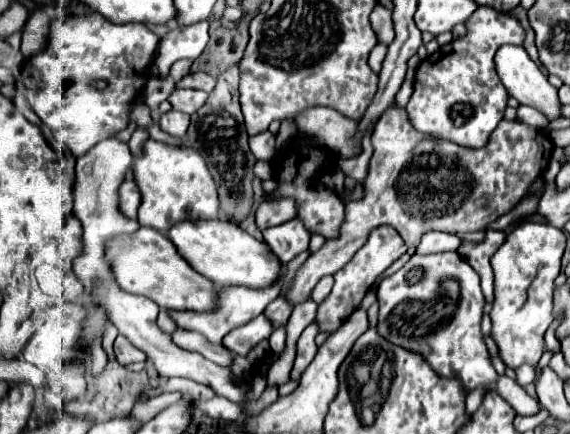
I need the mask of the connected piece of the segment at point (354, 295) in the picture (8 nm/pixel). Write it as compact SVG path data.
M383 225L383 227L377 227L369 233L369 239L367 243L353 255L353 259L343 267L339 269L333 277L335 277L335 285L333 285L333 291L319 303L319 309L317 309L317 315L315 315L315 323L319 327L321 333L333 333L335 329L339 329L347 317L361 305L365 293L369 291L369 287L375 283L375 279L395 261L399 259L403 253L407 251L407 245L405 241L401 239L401 235L389 227L389 225Z

